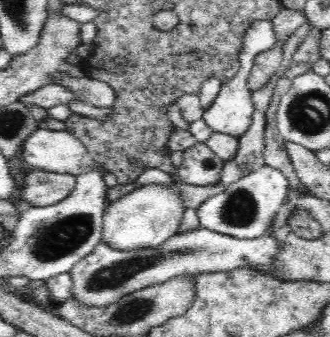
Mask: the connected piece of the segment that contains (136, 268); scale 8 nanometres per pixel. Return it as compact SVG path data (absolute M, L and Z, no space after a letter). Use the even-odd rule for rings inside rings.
M202 226L178 233L156 249L119 251L102 241L69 272L74 283L72 297L85 307L108 307L132 292L164 284L174 278L213 275L242 268L250 268L275 279L277 275L273 266L281 252L279 241L271 234L256 239L238 239Z

